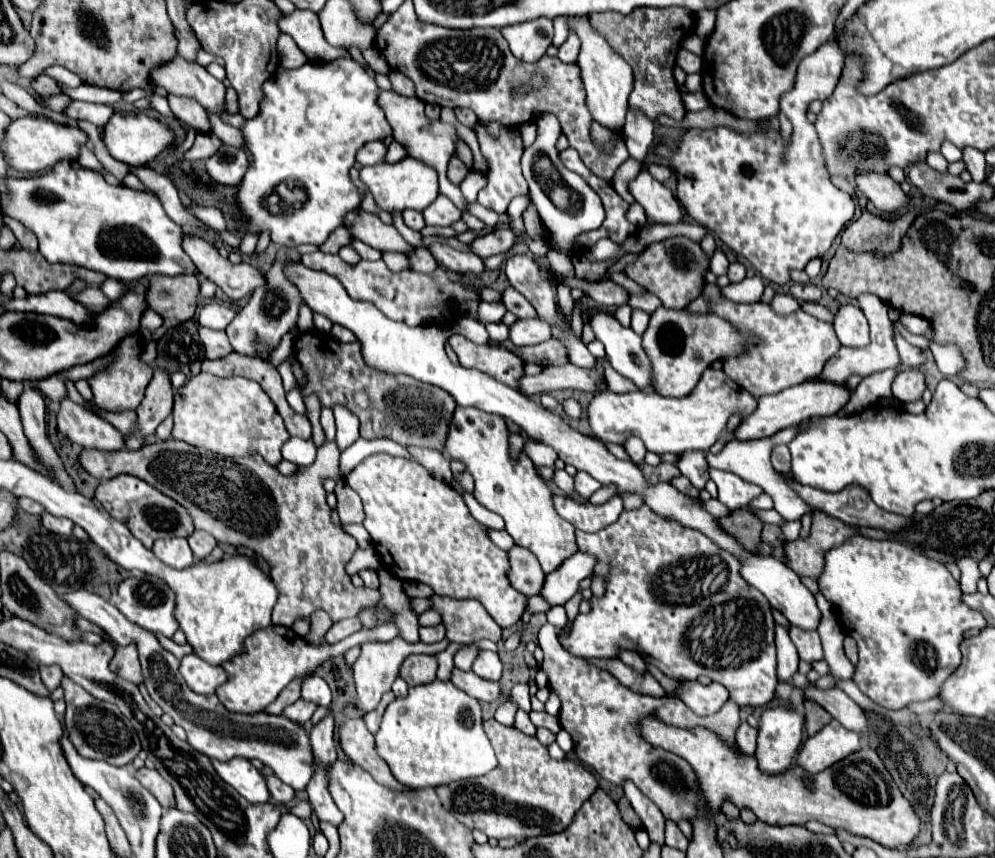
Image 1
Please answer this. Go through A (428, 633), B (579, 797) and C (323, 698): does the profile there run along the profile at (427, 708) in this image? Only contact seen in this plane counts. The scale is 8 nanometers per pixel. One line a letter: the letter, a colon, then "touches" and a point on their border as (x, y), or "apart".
A: apart
B: touches (479, 775)
C: apart

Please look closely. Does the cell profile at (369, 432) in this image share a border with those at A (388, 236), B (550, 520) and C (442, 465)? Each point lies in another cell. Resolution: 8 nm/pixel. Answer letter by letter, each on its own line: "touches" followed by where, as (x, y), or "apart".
A: apart
B: touches (449, 429)
C: touches (426, 448)

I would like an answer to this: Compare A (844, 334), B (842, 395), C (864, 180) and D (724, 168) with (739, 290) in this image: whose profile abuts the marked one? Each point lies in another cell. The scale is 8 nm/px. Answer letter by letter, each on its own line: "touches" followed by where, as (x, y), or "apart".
A: apart
B: apart
C: apart
D: touches (762, 277)

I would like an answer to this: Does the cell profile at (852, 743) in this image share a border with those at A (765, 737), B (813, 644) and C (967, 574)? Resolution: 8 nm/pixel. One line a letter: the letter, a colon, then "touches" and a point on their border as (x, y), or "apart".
A: touches (797, 752)
B: apart
C: apart

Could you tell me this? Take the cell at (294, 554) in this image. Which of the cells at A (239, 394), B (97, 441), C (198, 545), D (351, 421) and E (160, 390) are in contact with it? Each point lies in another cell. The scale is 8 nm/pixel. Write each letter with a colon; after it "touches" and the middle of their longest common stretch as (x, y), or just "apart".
A: touches (224, 455)
B: touches (104, 449)
C: touches (208, 533)
D: touches (337, 445)
E: touches (133, 450)

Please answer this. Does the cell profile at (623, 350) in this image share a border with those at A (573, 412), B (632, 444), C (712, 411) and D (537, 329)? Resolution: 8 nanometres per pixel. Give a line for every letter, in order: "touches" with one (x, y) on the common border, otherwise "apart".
A: apart
B: apart
C: touches (646, 390)
D: apart

